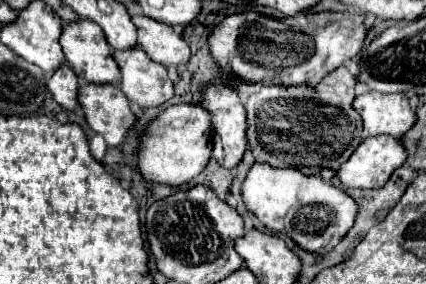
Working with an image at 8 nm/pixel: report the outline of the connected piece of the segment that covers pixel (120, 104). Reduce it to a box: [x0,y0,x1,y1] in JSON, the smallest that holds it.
[80,84,136,148]

